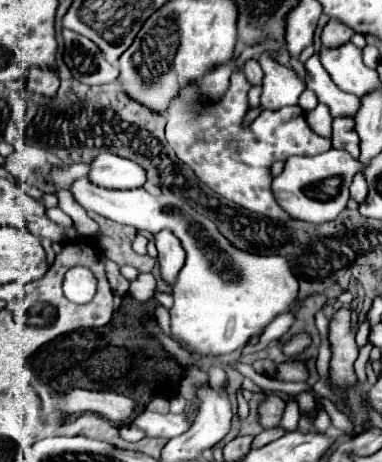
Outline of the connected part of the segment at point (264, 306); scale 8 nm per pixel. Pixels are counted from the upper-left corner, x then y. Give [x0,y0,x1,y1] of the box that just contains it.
[72,178,298,362]

